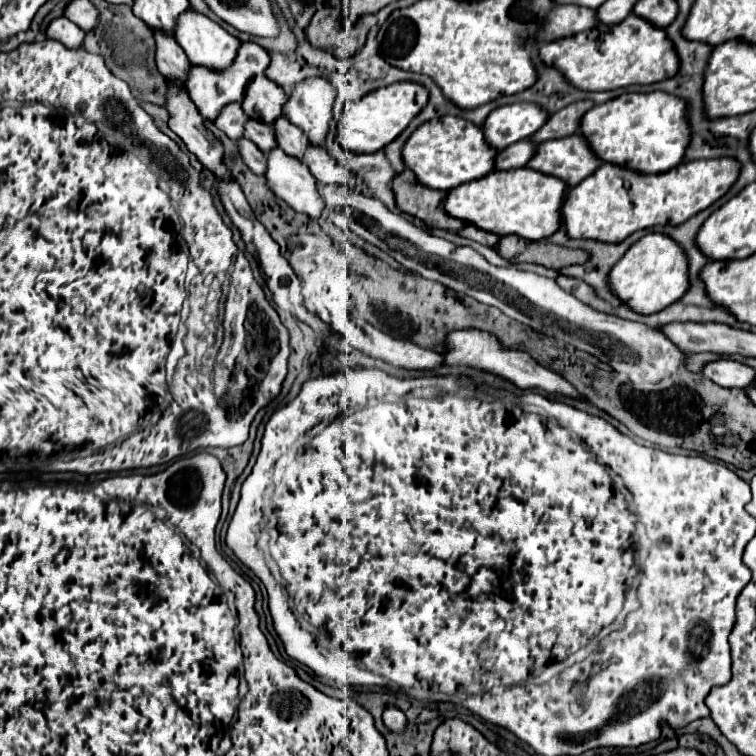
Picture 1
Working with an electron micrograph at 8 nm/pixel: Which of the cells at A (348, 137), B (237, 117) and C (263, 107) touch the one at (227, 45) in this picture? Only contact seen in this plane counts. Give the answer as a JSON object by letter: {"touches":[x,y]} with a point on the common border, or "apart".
{"A":"apart","B":"apart","C":"apart"}

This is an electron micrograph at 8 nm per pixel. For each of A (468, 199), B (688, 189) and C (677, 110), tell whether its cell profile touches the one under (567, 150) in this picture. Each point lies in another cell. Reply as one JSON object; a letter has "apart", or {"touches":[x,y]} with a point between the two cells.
{"A":{"touches":[547,175]},"B":{"touches":[585,177]},"C":{"touches":[590,147]}}

